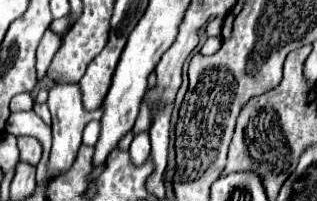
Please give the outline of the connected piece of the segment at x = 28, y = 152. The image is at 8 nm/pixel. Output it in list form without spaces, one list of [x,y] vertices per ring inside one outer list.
[[[18,137],[18,149],[20,149],[20,161],[38,165],[42,155],[42,145],[34,137]]]

